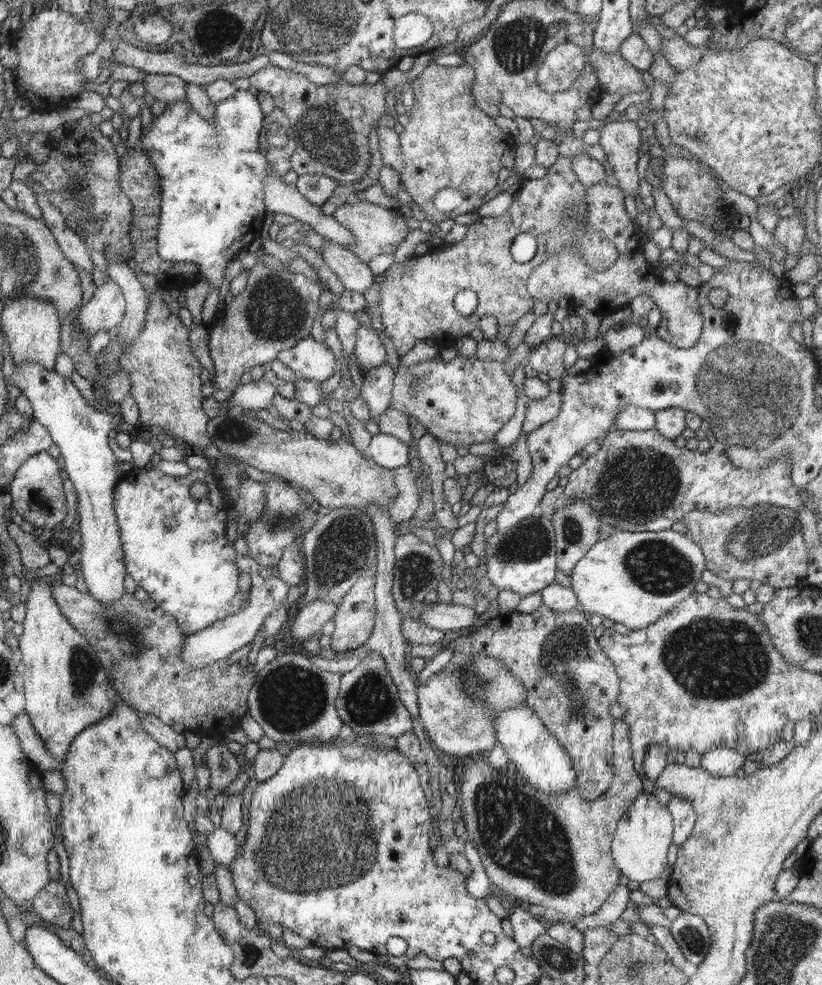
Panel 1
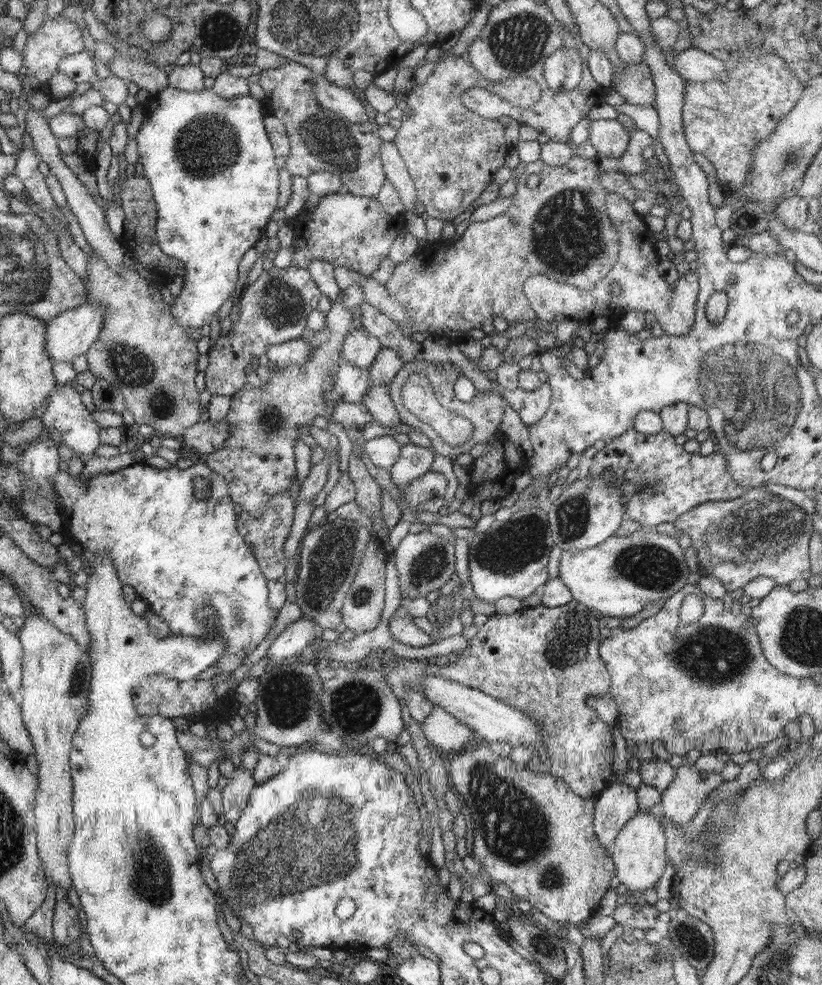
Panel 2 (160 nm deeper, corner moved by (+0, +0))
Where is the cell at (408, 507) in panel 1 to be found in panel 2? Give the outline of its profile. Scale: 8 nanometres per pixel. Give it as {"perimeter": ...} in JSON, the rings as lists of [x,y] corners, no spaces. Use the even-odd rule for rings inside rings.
{"perimeter":[[[412,442],[402,445],[398,460],[389,468],[391,482],[402,490],[431,470],[433,460],[434,453],[428,447]]]}

